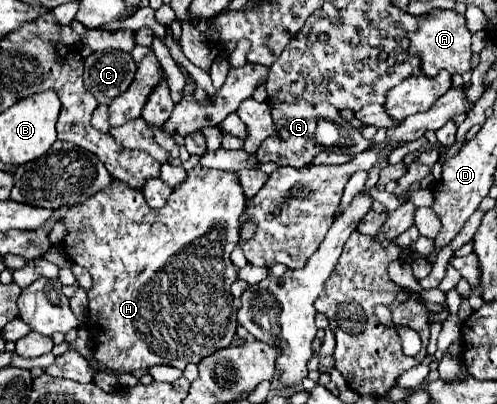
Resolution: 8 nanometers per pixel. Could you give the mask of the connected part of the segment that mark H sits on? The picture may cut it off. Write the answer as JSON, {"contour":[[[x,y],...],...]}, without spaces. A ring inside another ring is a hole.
{"contour":[[[195,166],[193,170],[187,172],[185,182],[177,184],[173,188],[173,194],[169,196],[167,204],[159,210],[147,206],[143,194],[139,190],[129,188],[125,182],[121,180],[111,180],[111,184],[107,188],[103,188],[101,192],[97,192],[95,196],[91,196],[89,200],[85,200],[83,204],[73,206],[71,210],[67,210],[67,214],[63,216],[63,224],[67,228],[67,234],[63,238],[63,250],[65,254],[79,266],[87,268],[91,278],[93,278],[93,286],[87,292],[89,298],[89,306],[87,306],[87,330],[91,334],[93,340],[93,352],[87,358],[89,366],[97,372],[101,366],[105,366],[111,374],[119,376],[119,374],[131,374],[139,368],[151,368],[151,366],[173,366],[183,370],[189,362],[201,362],[203,358],[211,356],[213,352],[231,346],[233,336],[235,336],[235,328],[237,328],[237,306],[235,306],[235,298],[231,296],[229,288],[231,284],[237,280],[237,268],[231,262],[231,252],[239,242],[239,232],[241,232],[241,216],[245,210],[245,196],[241,192],[239,180],[235,178],[235,172],[225,172],[225,170],[211,170],[211,168],[203,168],[203,166]]]}

